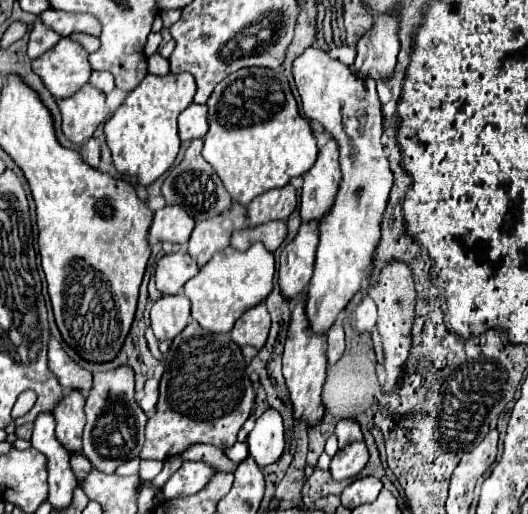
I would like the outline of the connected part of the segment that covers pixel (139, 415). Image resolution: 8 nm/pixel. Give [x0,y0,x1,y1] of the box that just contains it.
[83,365,147,473]

